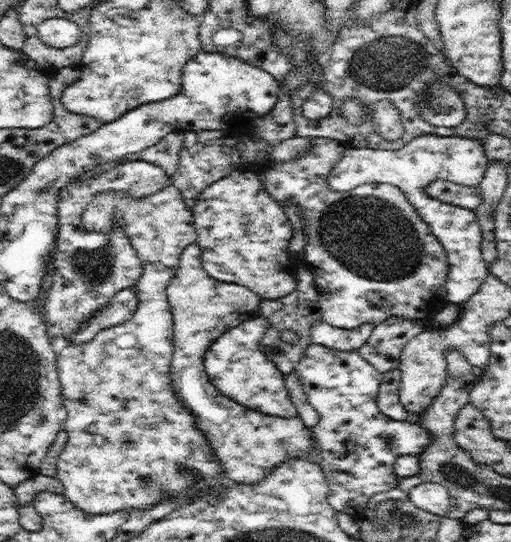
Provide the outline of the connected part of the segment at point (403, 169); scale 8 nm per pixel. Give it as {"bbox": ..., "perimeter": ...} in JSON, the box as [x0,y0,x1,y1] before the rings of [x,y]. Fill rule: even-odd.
{"bbox":[327,135,489,305],"perimeter":[[[421,135],[411,139],[405,147],[397,151],[385,149],[351,149],[345,147],[341,159],[335,163],[333,171],[327,175],[327,185],[335,193],[347,193],[363,183],[389,183],[389,187],[399,187],[411,207],[417,211],[419,219],[423,219],[429,227],[429,233],[441,243],[447,253],[449,275],[445,287],[445,303],[461,305],[471,299],[489,275],[489,267],[481,255],[481,227],[473,211],[461,209],[459,205],[449,205],[439,199],[433,199],[425,193],[427,185],[445,179],[457,185],[477,187],[487,171],[487,159],[483,155],[481,141],[461,139],[461,137],[437,137],[437,135]]]}

